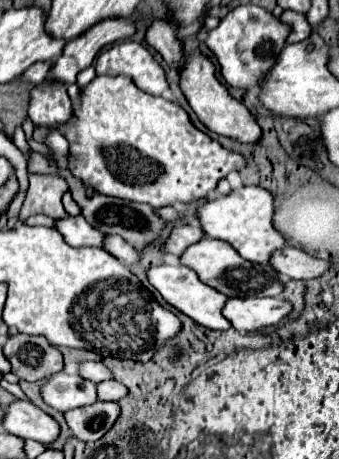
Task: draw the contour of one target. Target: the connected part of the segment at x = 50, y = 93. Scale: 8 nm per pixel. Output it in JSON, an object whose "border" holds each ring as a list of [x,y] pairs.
{"border":[[[44,82],[32,90],[28,116],[36,126],[60,126],[74,116],[72,100],[64,84]]]}

